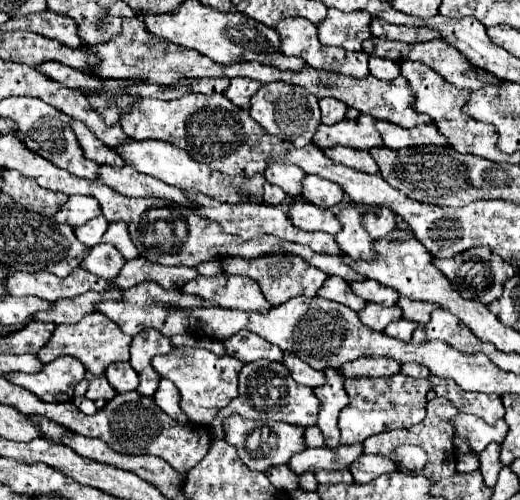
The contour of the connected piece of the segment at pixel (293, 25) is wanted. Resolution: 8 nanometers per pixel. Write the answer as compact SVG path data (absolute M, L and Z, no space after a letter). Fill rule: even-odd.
M287 17L283 21L279 21L277 25L277 33L281 37L281 47L279 51L283 55L295 55L295 57L301 57L309 67L313 69L323 69L323 71L333 71L333 73L343 73L343 75L349 75L349 77L367 77L369 75L369 67L367 67L367 59L369 55L359 51L359 53L353 53L353 51L347 51L343 47L325 47L319 43L319 33L317 33L317 27L307 21L307 19L301 19L301 17Z

